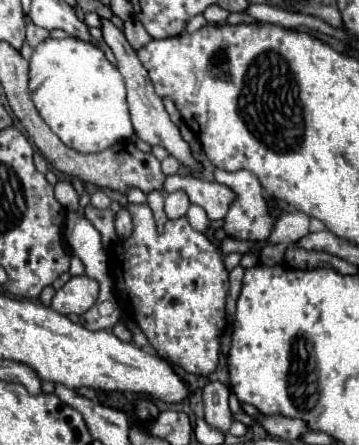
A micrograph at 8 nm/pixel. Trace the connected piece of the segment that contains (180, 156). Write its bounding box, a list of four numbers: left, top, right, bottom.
[101,19,201,171]

